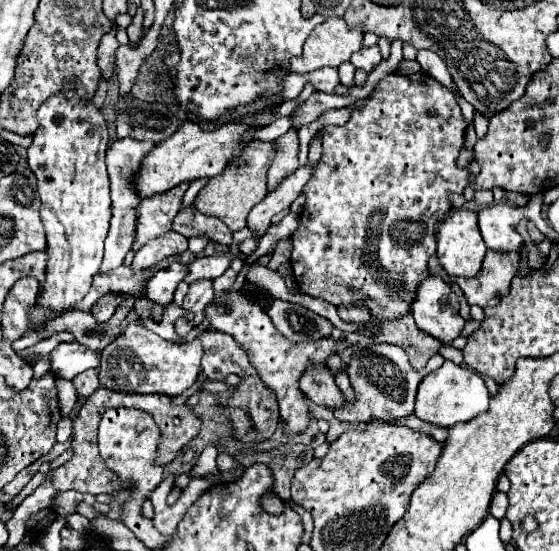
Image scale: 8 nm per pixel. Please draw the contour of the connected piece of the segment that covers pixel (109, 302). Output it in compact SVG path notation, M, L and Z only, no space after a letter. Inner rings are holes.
M120 295L102 297L102 303L92 307L92 315L94 315L94 319L96 319L98 323L106 323L106 321L108 321L108 319L114 315L116 307L120 305L120 301L122 301L122 297L120 297Z

